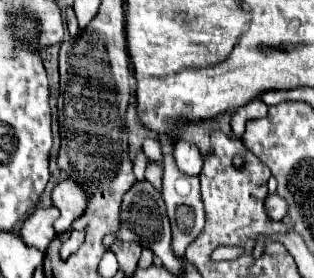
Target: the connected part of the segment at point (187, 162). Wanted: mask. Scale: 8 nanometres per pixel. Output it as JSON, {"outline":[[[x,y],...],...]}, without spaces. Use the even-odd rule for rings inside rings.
{"outline":[[[178,141],[172,149],[174,163],[184,175],[200,175],[202,171],[202,155],[198,153],[198,147],[188,141]]]}

